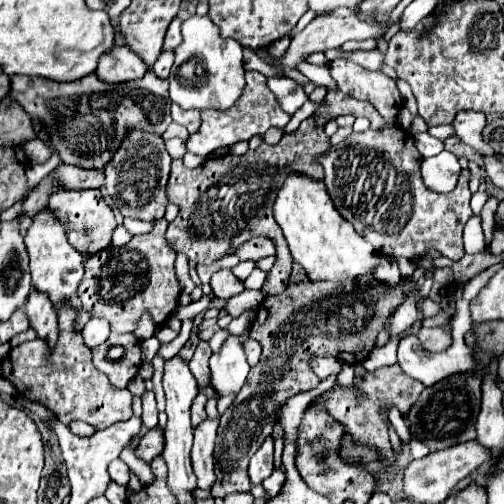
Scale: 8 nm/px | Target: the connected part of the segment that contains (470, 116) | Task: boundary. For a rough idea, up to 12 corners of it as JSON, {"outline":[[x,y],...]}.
{"outline":[[460,111],[454,135],[484,155],[494,155],[482,139],[486,115]]}

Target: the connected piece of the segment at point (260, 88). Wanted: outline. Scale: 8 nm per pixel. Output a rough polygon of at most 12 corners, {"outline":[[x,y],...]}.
{"outline":[[246,71],[238,103],[204,109],[186,151],[218,147],[284,127],[290,115],[258,71]]}

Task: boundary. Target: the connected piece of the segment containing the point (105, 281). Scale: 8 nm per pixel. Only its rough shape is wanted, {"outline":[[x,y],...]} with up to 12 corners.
{"outline":[[166,217],[84,259],[78,299],[130,333],[178,307]]}

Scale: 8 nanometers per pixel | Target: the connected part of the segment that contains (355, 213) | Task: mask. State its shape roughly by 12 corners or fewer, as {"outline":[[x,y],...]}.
{"outline":[[398,125],[322,155],[336,209],[378,253],[464,255],[470,169],[446,195]]}

